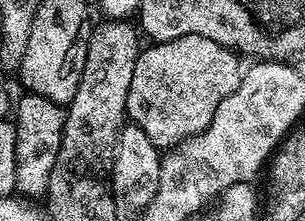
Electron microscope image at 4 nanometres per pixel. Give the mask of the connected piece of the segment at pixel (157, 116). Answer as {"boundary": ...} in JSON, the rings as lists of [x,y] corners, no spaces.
{"boundary":[[[179,36],[147,47],[140,51],[133,66],[126,115],[130,123],[145,130],[156,148],[171,150],[177,142],[204,132],[213,122],[217,106],[241,86],[245,68],[239,65],[240,57],[234,51],[205,37]]]}

